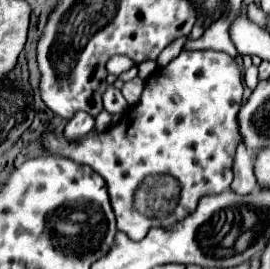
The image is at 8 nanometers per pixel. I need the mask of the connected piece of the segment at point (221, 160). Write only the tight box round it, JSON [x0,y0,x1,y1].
[42,51,242,241]

